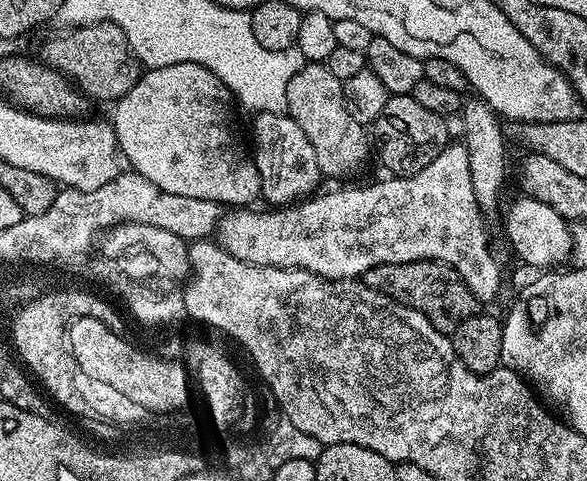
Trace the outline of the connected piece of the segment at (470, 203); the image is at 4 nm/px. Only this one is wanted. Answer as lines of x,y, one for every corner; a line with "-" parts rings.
464,144
445,146
423,172
410,178
385,176
382,182
373,182
370,186
320,194
306,197
292,208
239,208
226,213
219,226
220,245
231,252
231,256
256,266
307,270
324,278
360,279
379,264
403,264
430,258
432,262
454,266
478,303
485,304
500,292
501,266
489,251
489,230
481,215
483,207
477,203
475,188
471,186
471,164

